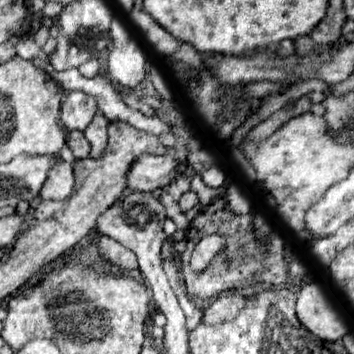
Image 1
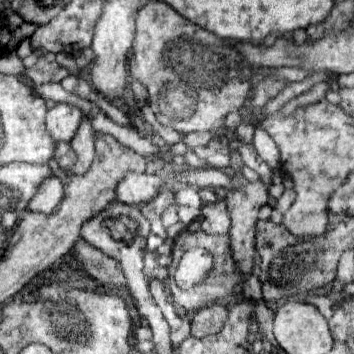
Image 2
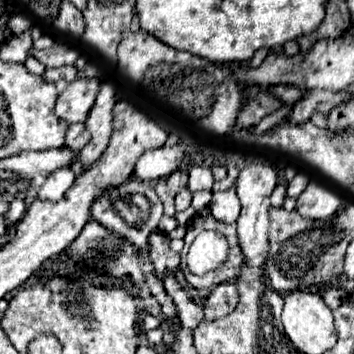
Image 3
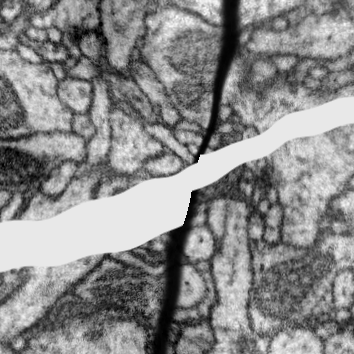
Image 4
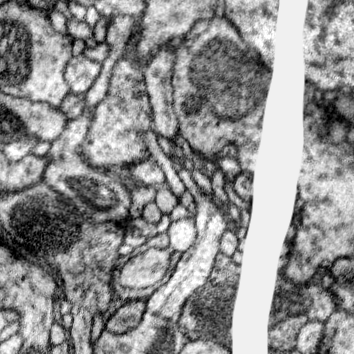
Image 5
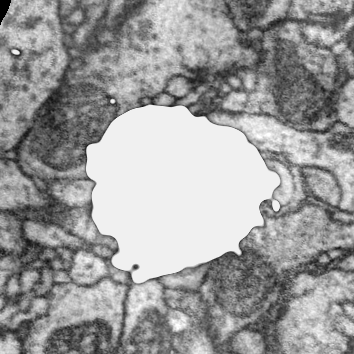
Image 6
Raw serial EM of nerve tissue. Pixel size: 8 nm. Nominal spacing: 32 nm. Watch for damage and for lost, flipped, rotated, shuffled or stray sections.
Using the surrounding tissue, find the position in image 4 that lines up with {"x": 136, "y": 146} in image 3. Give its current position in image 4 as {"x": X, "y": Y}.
{"x": 136, "y": 150}

